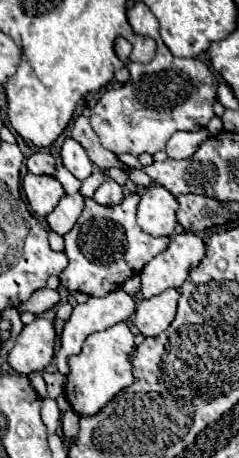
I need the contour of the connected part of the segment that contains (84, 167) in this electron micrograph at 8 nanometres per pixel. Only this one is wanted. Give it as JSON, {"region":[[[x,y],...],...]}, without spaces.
{"region":[[[66,139],[66,141],[64,141],[64,145],[62,145],[62,149],[60,149],[60,157],[62,157],[64,167],[66,167],[74,177],[78,177],[80,181],[84,181],[84,179],[92,173],[92,169],[94,169],[94,165],[92,165],[92,161],[88,159],[84,147],[82,147],[78,141],[74,141],[74,139]]]}

